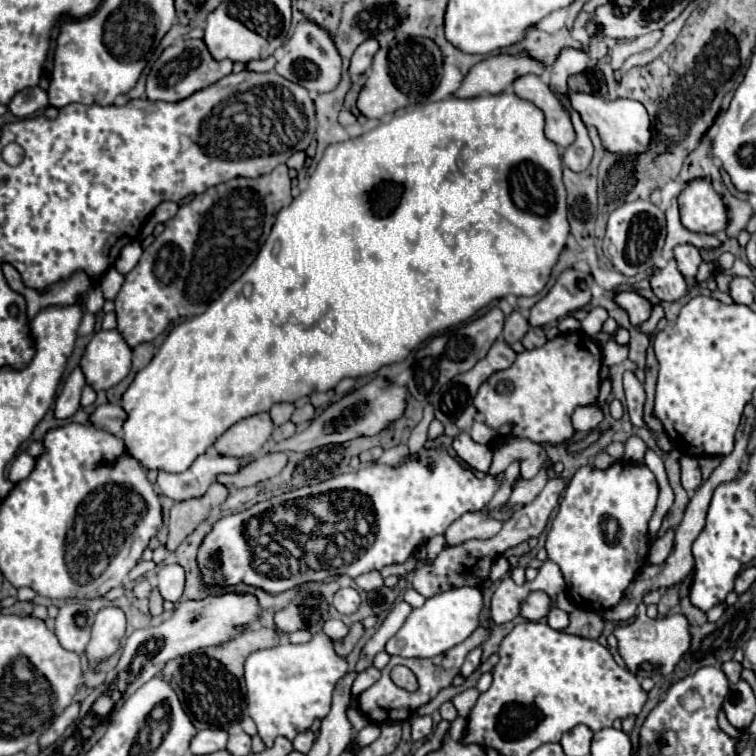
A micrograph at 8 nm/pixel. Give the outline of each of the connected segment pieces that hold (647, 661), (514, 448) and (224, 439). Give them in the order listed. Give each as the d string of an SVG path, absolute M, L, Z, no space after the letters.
M643 611L643 615L635 615L635 621L627 625L615 625L613 635L619 641L619 653L625 659L629 671L637 677L661 677L673 673L677 667L677 661L689 651L689 641L691 641L691 631L689 631L689 619L681 613L669 615L663 621L649 619Z
M509 437L501 447L493 449L493 463L487 473L497 477L497 475L505 473L505 469L513 461L519 463L519 469L521 469L519 477L521 479L533 479L543 465L551 467L551 459L547 457L547 451L541 445L537 445L529 439Z
M257 413L229 427L215 441L215 449L217 453L225 453L225 457L249 457L265 445L265 441L271 437L271 431L273 421L269 413Z

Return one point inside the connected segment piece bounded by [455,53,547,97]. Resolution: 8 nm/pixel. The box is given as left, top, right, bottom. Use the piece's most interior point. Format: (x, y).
(494, 75)

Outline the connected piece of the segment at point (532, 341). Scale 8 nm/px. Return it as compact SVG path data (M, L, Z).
M531 327L527 333L525 333L525 337L523 337L523 347L525 349L537 349L537 347L541 347L543 343L545 343L547 339L545 339L545 333L539 329L539 327Z

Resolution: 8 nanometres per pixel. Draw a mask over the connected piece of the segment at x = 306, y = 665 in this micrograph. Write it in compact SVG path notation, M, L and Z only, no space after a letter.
M317 633L309 643L295 645L285 641L277 647L251 653L245 661L247 713L255 721L265 747L271 747L279 735L295 739L315 719L323 719L329 713L333 689L345 673L345 659L333 651L333 643L323 633Z

